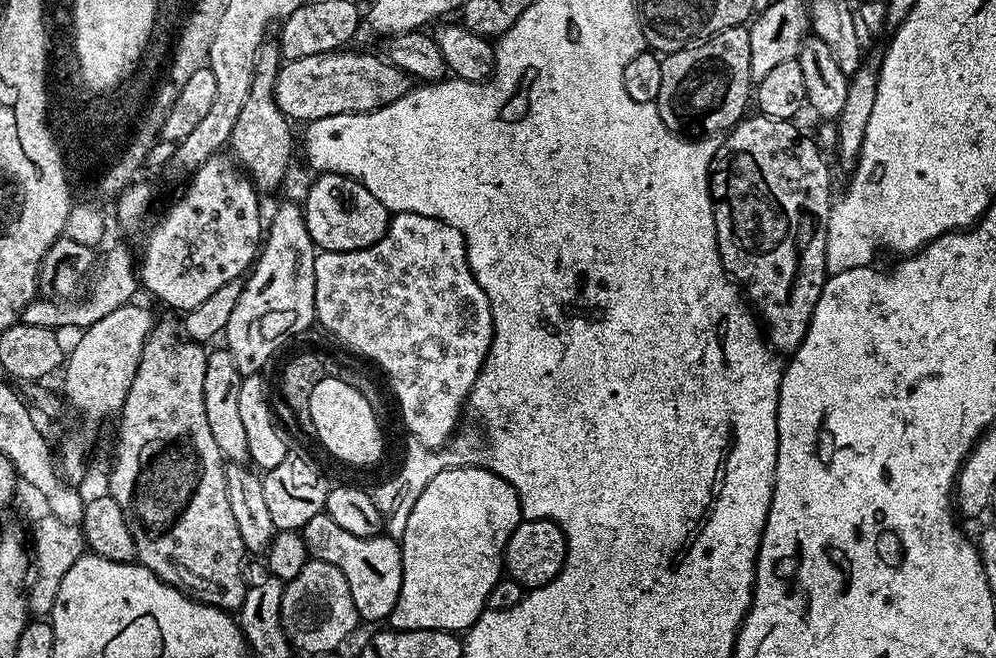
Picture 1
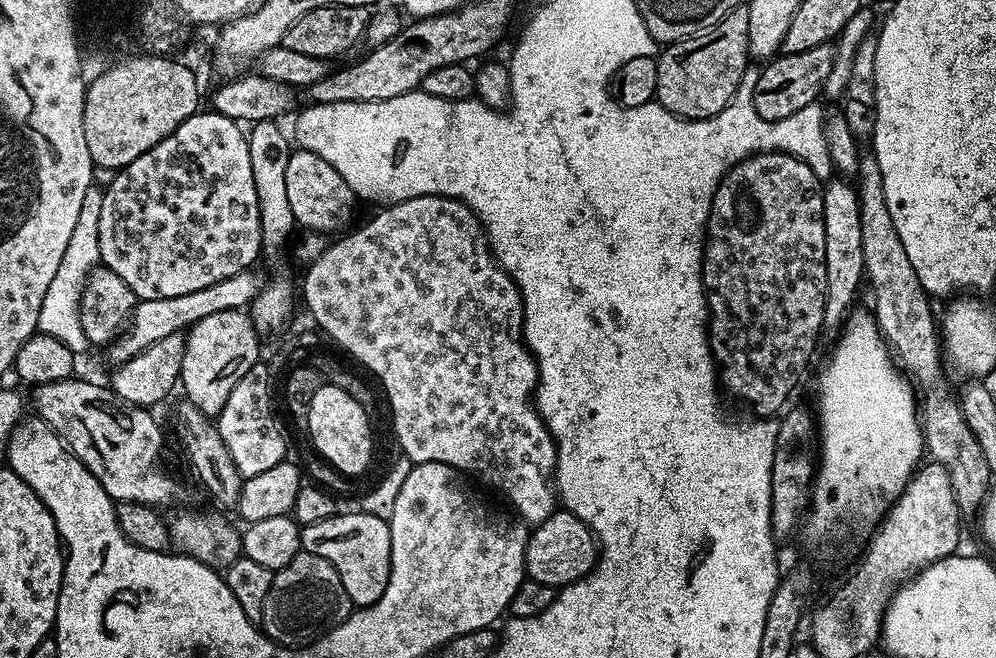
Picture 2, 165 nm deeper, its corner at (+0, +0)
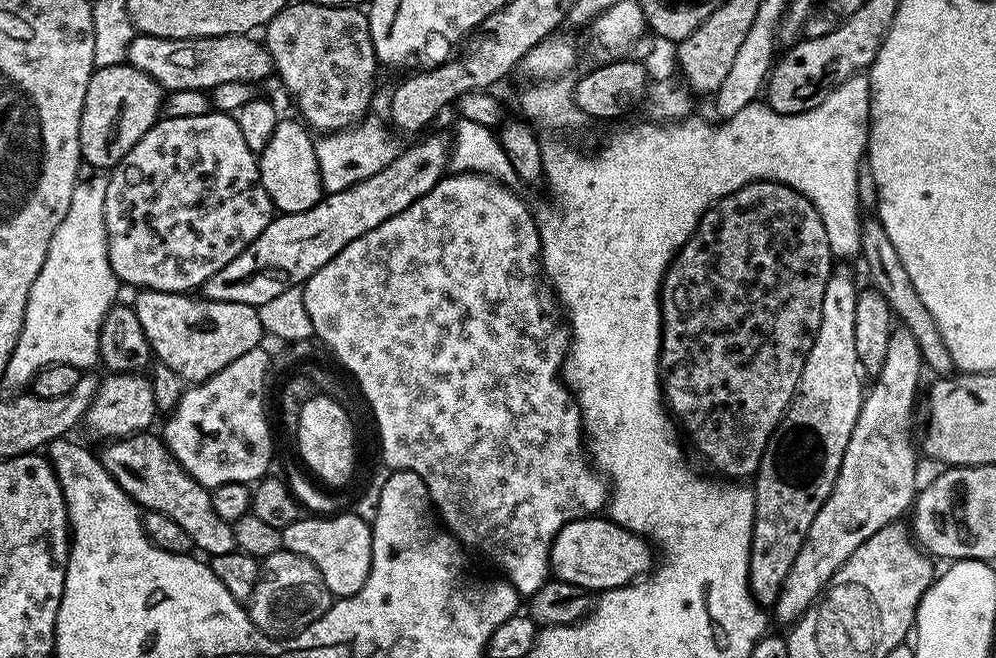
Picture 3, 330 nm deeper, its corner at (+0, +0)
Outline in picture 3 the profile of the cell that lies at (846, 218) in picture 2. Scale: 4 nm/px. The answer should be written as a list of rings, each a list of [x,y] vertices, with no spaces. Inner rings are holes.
[[[833,271],[826,284],[826,294],[822,296],[822,322],[818,326],[814,346],[806,358],[796,399],[788,407],[774,439],[769,443],[768,451],[760,461],[760,471],[754,477],[756,524],[752,528],[748,585],[753,600],[761,606],[775,605],[782,582],[786,582],[786,574],[790,574],[790,566],[794,566],[798,550],[802,550],[802,542],[810,530],[810,524],[814,522],[818,510],[822,510],[826,498],[830,498],[840,473],[842,458],[846,454],[846,446],[850,442],[850,434],[854,434],[854,424],[858,422],[860,407],[864,404],[866,384],[860,381],[862,369],[854,342],[857,293],[858,285],[850,273]]]

